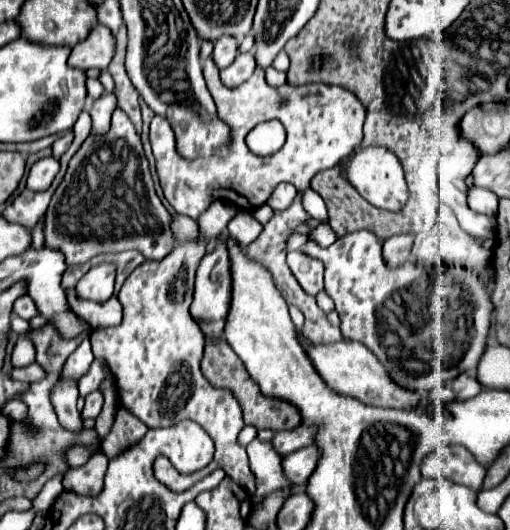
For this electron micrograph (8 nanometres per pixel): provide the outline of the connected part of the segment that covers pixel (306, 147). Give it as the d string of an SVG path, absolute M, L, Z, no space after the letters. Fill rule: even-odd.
M206 58L204 62L204 80L214 96L218 118L230 128L228 150L210 152L200 160L186 160L176 150L176 136L170 122L155 115L150 124L150 142L160 186L164 190L164 198L176 212L198 218L198 214L208 210L208 206L216 200L232 202L232 206L240 210L254 210L268 202L272 190L280 182L288 182L296 186L296 190L304 192L310 188L310 180L318 172L339 164L344 168L348 182L376 208L400 210L406 204L408 190L400 160L384 147L360 147L366 110L350 90L330 84L282 84L272 88L266 82L264 70L260 70L260 66L256 66L254 74L244 86L238 90L228 90L220 82L218 68L212 58ZM256 120L282 122L286 141L276 154L256 156L248 150L244 138L256 126Z

